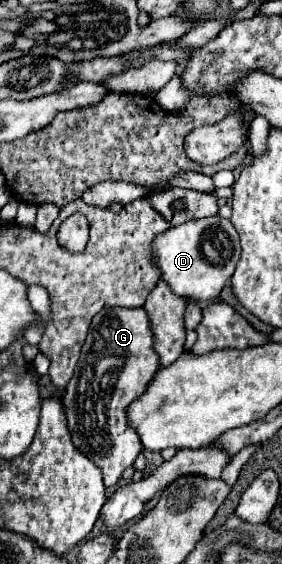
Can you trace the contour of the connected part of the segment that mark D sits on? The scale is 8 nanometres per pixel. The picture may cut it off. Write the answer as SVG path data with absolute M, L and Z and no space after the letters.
M210 216L204 220L184 222L176 228L172 226L166 234L160 234L154 242L154 254L158 258L162 278L174 294L194 302L216 302L240 260L240 240L230 220Z

